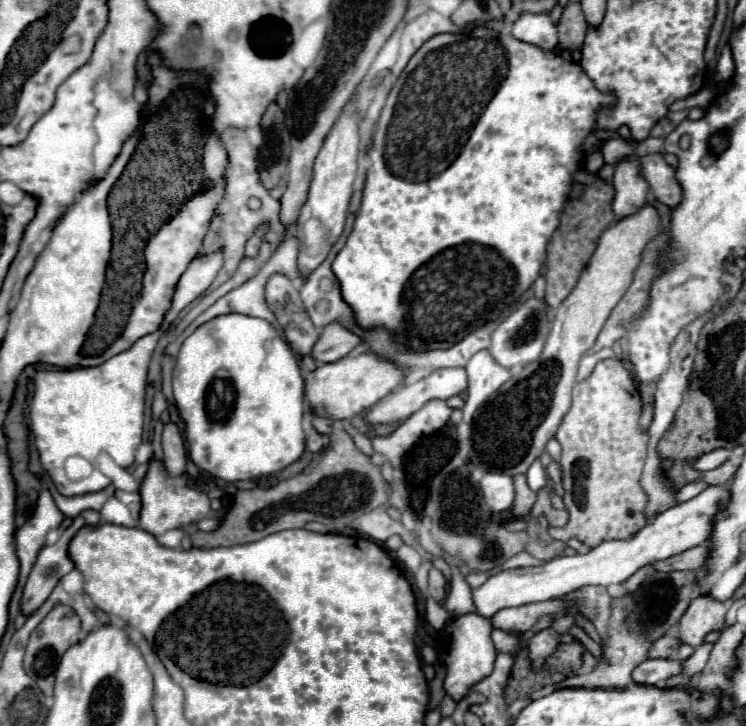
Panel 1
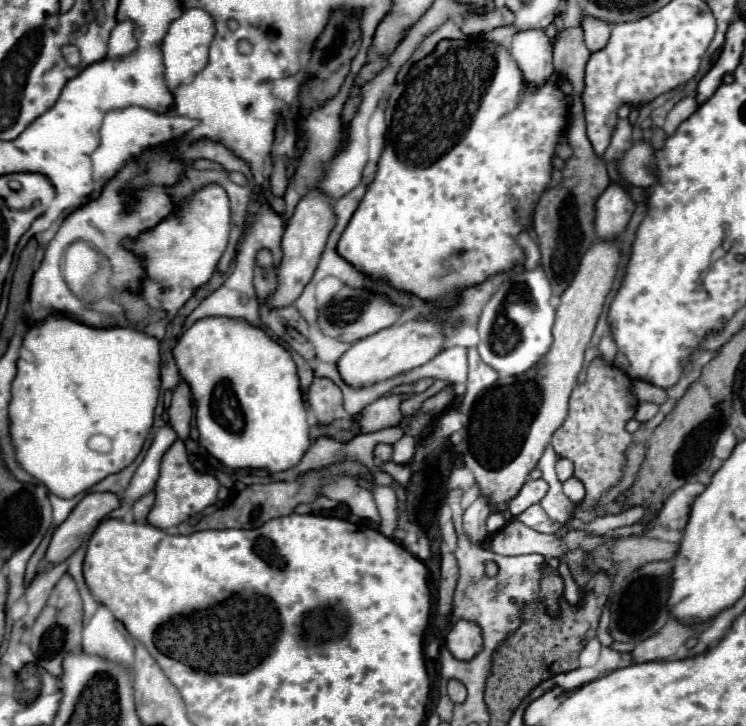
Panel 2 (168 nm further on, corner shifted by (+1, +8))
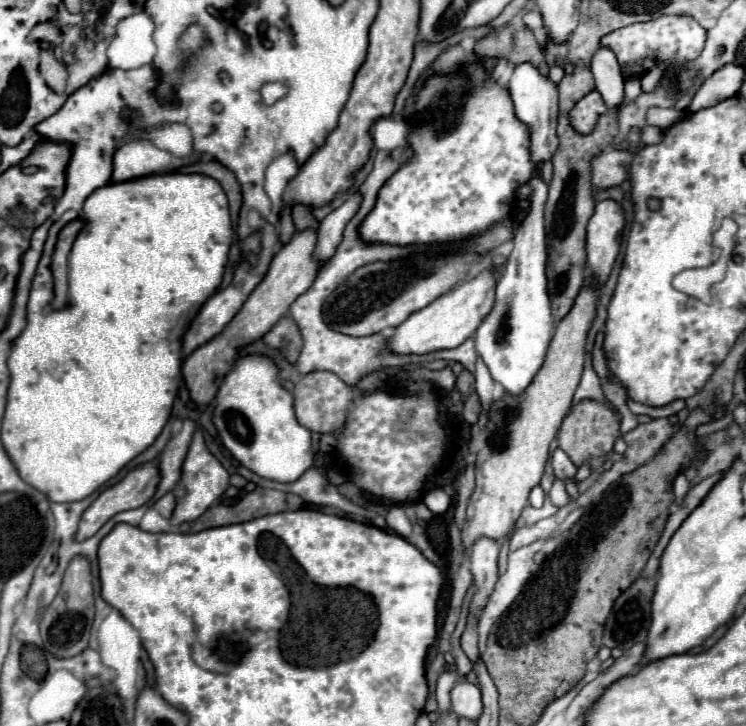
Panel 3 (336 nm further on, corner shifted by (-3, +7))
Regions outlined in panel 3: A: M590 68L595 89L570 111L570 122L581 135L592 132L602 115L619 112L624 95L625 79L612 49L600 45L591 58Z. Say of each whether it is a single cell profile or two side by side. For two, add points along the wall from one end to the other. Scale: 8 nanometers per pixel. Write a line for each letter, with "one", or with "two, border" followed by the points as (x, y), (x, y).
A: two, border (595, 87), (601, 98), (609, 106), (618, 108)

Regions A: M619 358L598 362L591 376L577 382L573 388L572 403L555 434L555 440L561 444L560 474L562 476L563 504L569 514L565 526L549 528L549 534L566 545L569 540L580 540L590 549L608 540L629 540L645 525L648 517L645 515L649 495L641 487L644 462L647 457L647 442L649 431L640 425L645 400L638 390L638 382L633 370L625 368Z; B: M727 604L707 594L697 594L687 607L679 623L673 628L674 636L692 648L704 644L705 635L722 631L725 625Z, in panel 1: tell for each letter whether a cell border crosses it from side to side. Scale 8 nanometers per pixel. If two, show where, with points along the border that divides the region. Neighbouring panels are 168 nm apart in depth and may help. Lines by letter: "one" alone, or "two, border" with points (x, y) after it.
A: one
B: one

